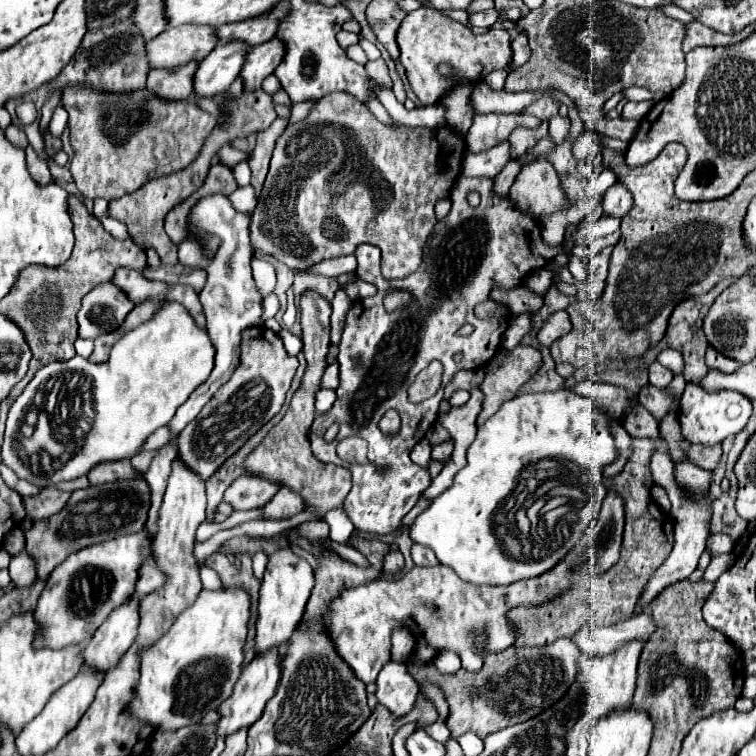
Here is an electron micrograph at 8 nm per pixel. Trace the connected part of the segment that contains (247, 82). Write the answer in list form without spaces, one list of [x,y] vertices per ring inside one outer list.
[[[271,39],[267,43],[261,43],[245,55],[245,63],[241,67],[239,77],[243,79],[243,91],[251,93],[257,91],[267,75],[275,71],[275,67],[281,63],[285,49],[279,39]]]

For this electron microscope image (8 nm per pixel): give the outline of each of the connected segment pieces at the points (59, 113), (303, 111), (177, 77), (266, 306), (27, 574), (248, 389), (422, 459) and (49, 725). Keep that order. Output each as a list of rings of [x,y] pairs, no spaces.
[[[57,105],[57,107],[55,107],[55,113],[53,113],[53,119],[51,119],[51,123],[49,123],[51,135],[53,135],[53,137],[61,137],[65,125],[67,125],[67,113],[65,113],[65,109],[63,109],[61,105]]]
[[[303,101],[303,103],[295,103],[291,107],[291,117],[289,117],[289,123],[295,123],[299,119],[305,119],[309,115],[309,111],[315,107],[317,101]]]
[[[187,63],[173,71],[153,69],[149,71],[145,89],[167,101],[187,99],[191,95],[191,81],[193,81],[195,69],[197,69],[197,63]]]
[[[269,295],[265,301],[263,301],[263,313],[261,313],[261,323],[265,323],[267,319],[275,317],[275,313],[279,311],[279,301],[275,295]]]
[[[21,551],[19,555],[15,555],[11,559],[9,575],[11,575],[13,585],[19,589],[21,589],[21,585],[31,585],[35,581],[35,563],[27,555],[27,551]]]
[[[253,327],[241,333],[241,363],[229,383],[213,395],[209,405],[201,409],[179,435],[181,459],[207,479],[215,469],[231,457],[257,429],[261,429],[275,413],[281,411],[291,379],[297,371],[297,357],[289,357],[283,341],[267,327]]]
[[[421,439],[421,441],[415,445],[415,449],[411,451],[410,458],[413,463],[421,465],[423,469],[427,469],[427,467],[429,467],[429,461],[431,461],[431,452],[432,446],[431,443],[429,443],[429,439]]]
[[[83,667],[77,677],[73,677],[73,681],[69,681],[67,685],[63,685],[61,689],[57,689],[49,703],[45,705],[45,709],[21,731],[21,737],[15,739],[15,747],[19,751],[19,755],[43,755],[51,749],[55,749],[59,745],[59,741],[77,727],[77,723],[81,721],[83,713],[89,709],[89,705],[93,703],[93,697],[95,697],[95,691],[97,687],[101,685],[103,677],[101,673],[95,673],[87,667]]]

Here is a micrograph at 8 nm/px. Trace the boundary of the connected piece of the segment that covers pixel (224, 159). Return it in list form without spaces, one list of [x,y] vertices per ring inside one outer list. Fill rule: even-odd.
[[[230,144],[224,145],[217,154],[220,158],[220,162],[231,168],[249,158],[248,154],[234,149]]]

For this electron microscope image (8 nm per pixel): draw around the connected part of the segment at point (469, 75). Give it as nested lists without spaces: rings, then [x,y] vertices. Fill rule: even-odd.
[[[419,7],[405,15],[397,29],[397,45],[401,51],[401,63],[405,67],[411,89],[423,105],[437,103],[457,79],[465,81],[483,81],[491,71],[505,69],[511,65],[511,39],[507,29],[489,29],[483,35],[473,35],[467,25],[459,21],[451,21],[451,17],[443,15],[433,7]],[[439,65],[451,65],[453,73],[447,77],[439,73]]]

